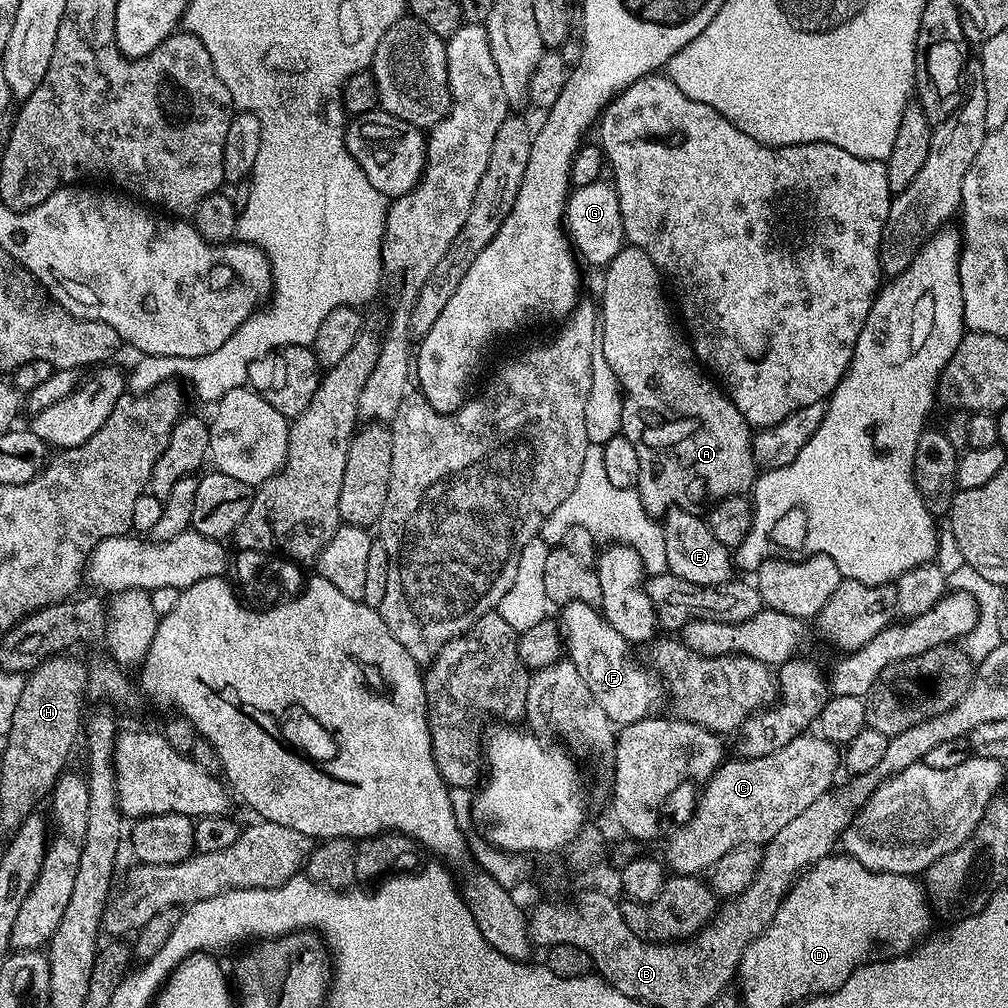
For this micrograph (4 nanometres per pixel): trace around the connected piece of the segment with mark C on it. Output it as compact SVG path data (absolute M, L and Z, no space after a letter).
M808 735L796 736L769 756L725 759L716 775L703 785L704 793L692 817L669 838L663 856L667 867L681 876L707 873L730 850L767 844L810 802L825 795L836 767L841 767L842 756L837 745L826 738Z

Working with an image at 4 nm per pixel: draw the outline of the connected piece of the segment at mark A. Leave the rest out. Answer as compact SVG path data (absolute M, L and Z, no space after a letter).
M625 246L620 249L616 257L609 262L603 269L604 272L604 293L598 299L598 339L601 342L602 352L606 356L606 361L610 364L610 369L620 380L620 386L623 389L624 409L622 410L621 429L622 435L632 443L634 451L638 453L638 482L635 490L640 493L642 506L649 516L653 518L663 517L668 509L678 506L680 508L691 509L692 504L704 504L711 506L718 500L725 500L731 496L738 496L747 493L755 484L758 475L758 465L756 459L752 456L752 437L753 429L742 418L742 414L734 406L734 402L724 391L723 387L705 369L699 360L696 359L696 353L692 351L692 345L686 339L685 333L678 327L674 319L674 312L668 309L668 300L664 297L664 292L660 289L662 285L662 273L656 267L656 263L641 248L635 246Z

